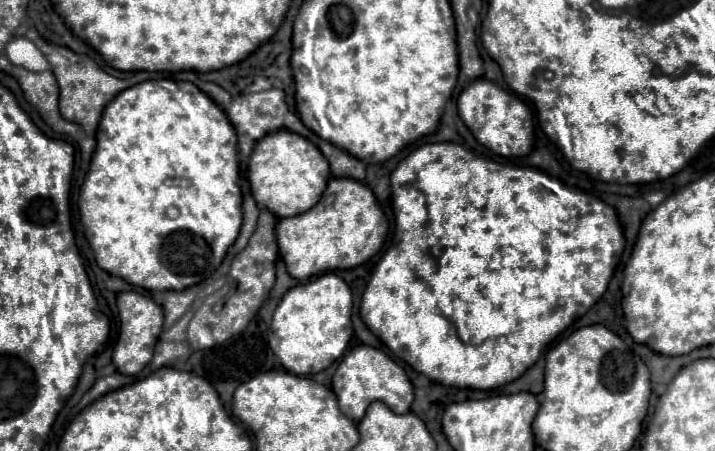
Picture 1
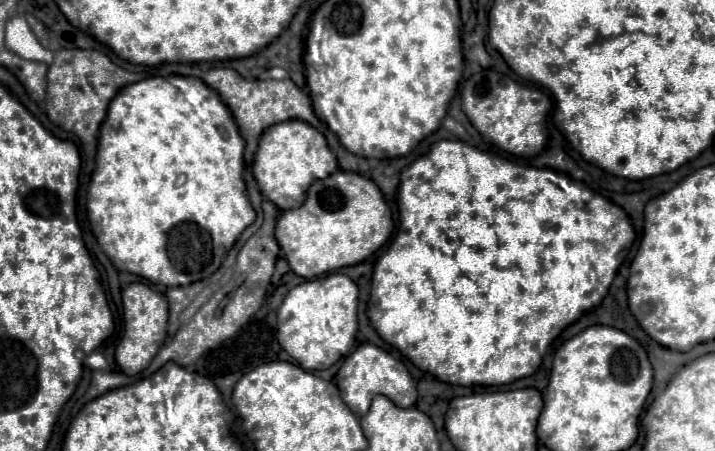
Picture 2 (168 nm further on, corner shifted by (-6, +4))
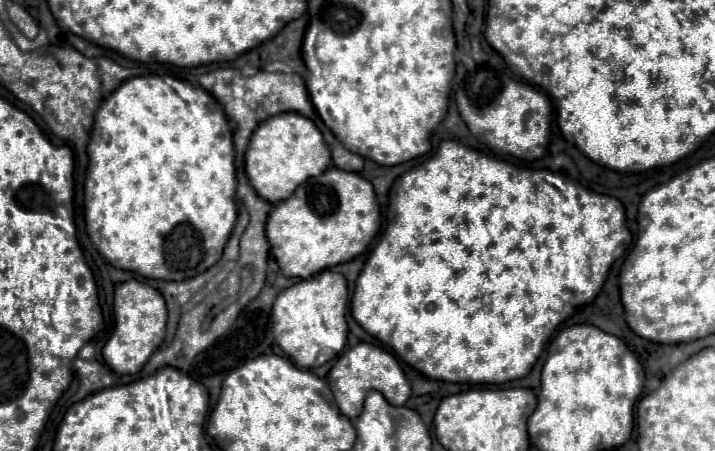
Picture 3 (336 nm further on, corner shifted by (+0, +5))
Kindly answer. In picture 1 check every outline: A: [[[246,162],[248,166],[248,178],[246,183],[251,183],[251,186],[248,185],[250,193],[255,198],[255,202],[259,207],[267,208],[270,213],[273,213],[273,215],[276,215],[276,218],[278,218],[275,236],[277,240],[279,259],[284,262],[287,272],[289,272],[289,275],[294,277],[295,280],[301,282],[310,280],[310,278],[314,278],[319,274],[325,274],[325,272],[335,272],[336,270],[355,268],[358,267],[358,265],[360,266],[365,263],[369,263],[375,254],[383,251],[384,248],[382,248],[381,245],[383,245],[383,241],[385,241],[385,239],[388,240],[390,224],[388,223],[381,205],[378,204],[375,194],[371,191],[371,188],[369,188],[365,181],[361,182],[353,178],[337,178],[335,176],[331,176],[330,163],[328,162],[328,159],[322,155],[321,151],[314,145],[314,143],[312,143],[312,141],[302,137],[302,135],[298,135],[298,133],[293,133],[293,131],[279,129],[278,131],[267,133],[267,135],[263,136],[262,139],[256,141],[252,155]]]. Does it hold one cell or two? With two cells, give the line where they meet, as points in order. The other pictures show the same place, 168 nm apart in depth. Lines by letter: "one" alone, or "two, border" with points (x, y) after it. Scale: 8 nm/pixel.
A: two, border (331, 176), (325, 183), (325, 187), (316, 202), (307, 210), (299, 214), (278, 218)

